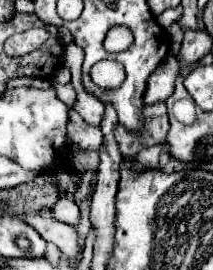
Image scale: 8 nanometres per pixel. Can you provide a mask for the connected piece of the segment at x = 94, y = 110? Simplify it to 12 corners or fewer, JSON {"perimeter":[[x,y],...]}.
{"perimeter":[[71,80],[77,90],[73,108],[87,124],[99,126],[105,106],[89,92],[81,80]]}

